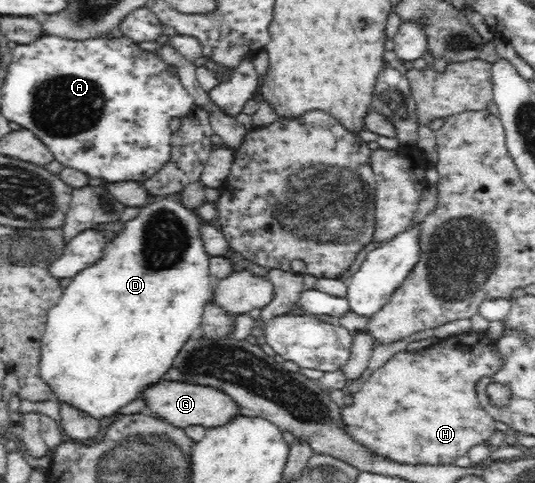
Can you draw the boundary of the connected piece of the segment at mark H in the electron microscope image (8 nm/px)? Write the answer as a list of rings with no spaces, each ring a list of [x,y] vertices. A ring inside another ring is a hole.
[[[469,329],[444,339],[439,338],[428,347],[428,351],[406,350],[396,353],[352,394],[353,403],[342,407],[341,415],[348,436],[367,446],[371,453],[377,453],[399,464],[451,464],[459,456],[465,456],[469,448],[486,442],[496,431],[496,421],[483,411],[477,401],[475,382],[481,376],[493,376],[503,368],[505,357],[497,347],[497,341],[491,337],[489,329]]]

